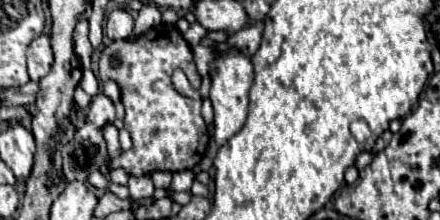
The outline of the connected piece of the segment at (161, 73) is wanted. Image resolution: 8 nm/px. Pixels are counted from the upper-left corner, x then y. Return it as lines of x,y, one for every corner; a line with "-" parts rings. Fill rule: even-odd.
158,26
152,34
142,34
128,40
114,40
100,52
100,80
114,80
120,88
122,104
126,108
124,128
132,136
132,150
120,158
110,160
110,168
126,168
132,176
152,174
154,170
192,170
206,154
208,130
200,114
202,102
178,94
172,86
172,72
182,70
192,88
200,88
200,74
196,72
190,44
176,26
-
120,54
120,66
112,68
110,56

